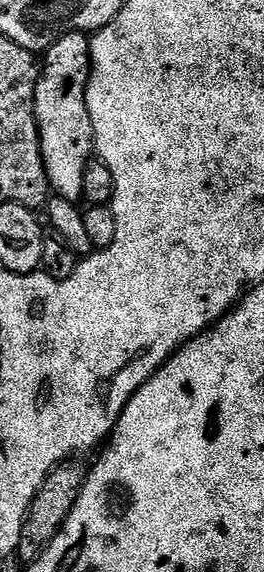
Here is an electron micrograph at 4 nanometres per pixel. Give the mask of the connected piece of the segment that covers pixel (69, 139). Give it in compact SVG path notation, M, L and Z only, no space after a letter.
M65 32L51 48L46 49L40 60L34 95L34 113L50 191L75 202L82 200L84 170L95 155L92 118L86 101L86 87L90 81L90 42L91 37L85 32Z

